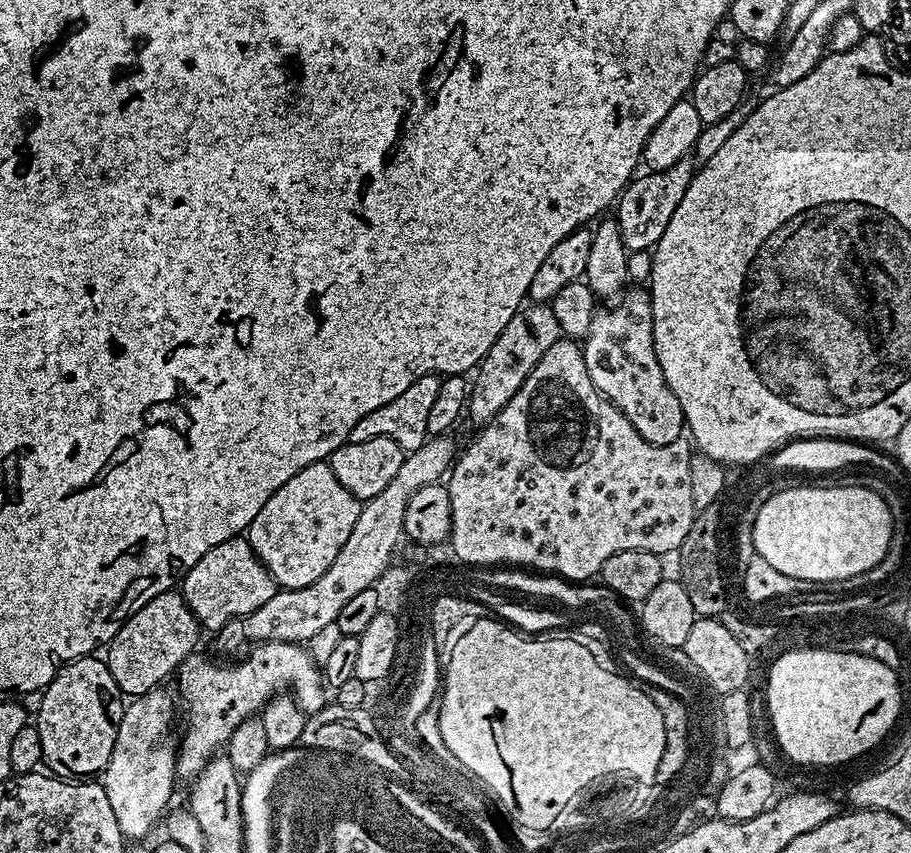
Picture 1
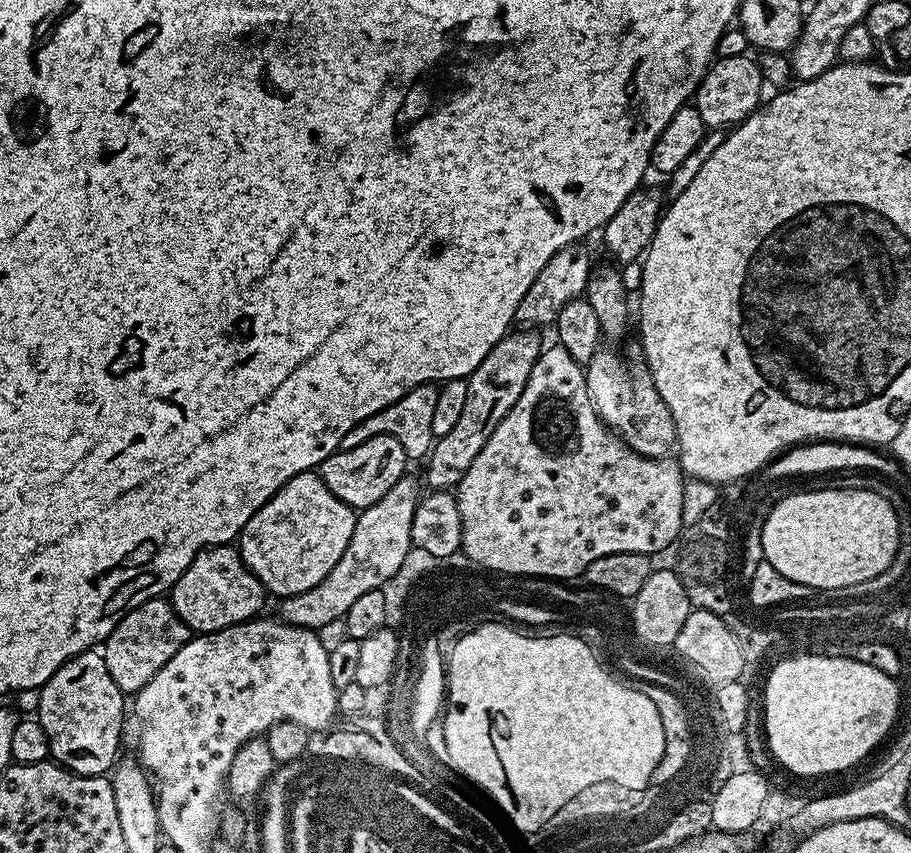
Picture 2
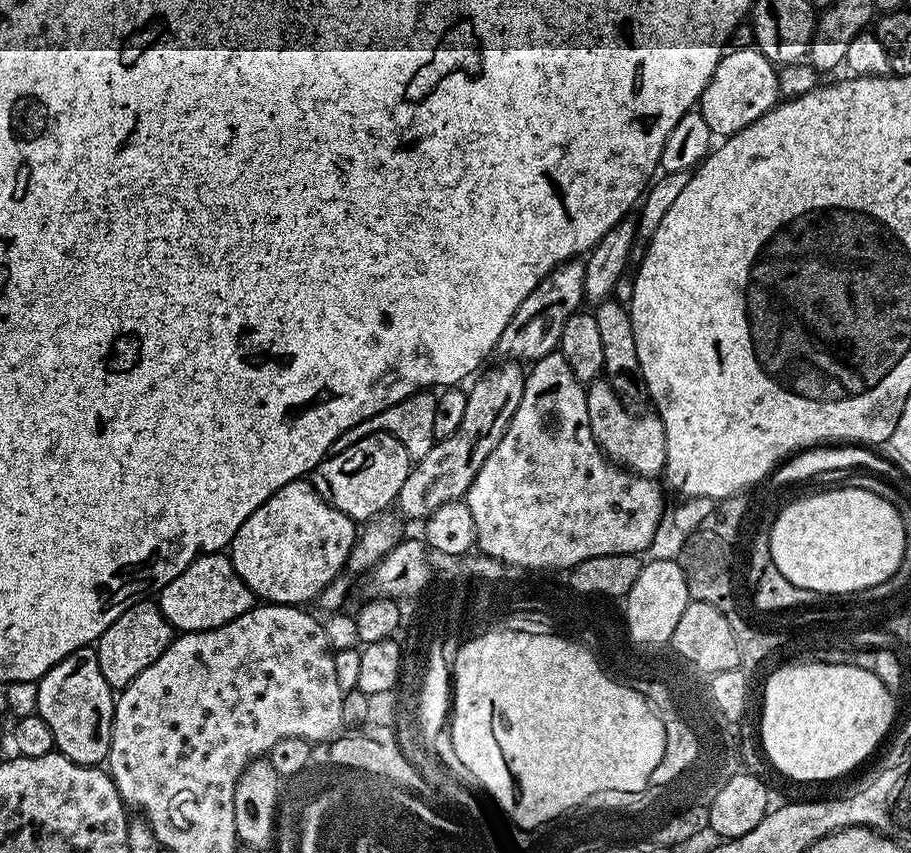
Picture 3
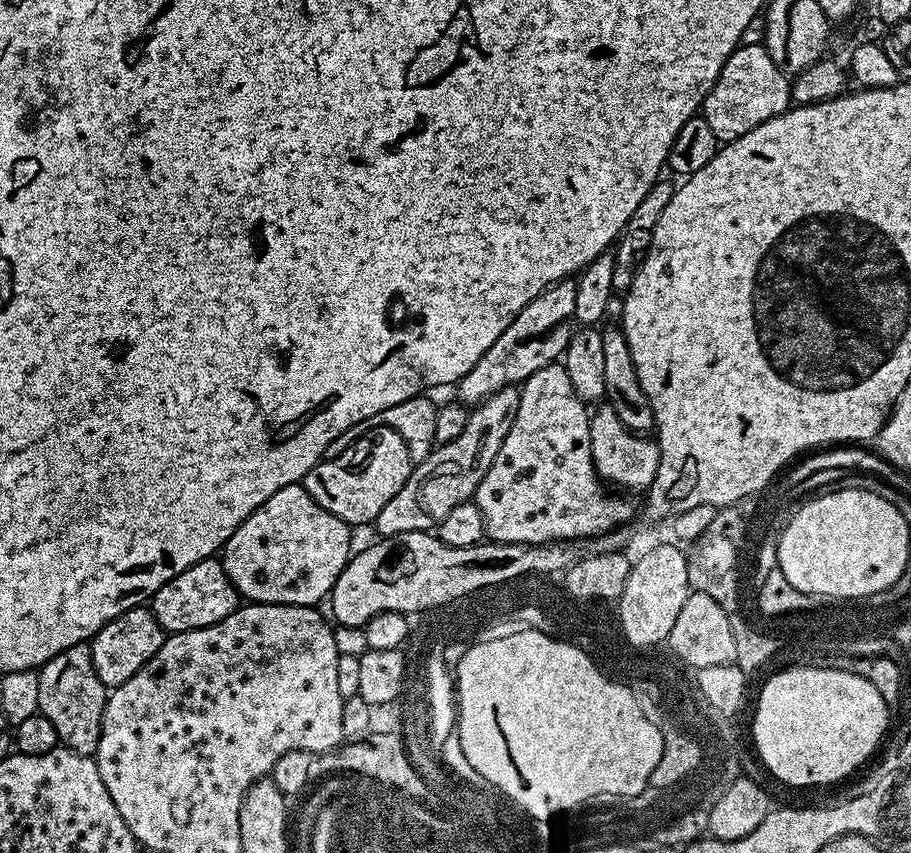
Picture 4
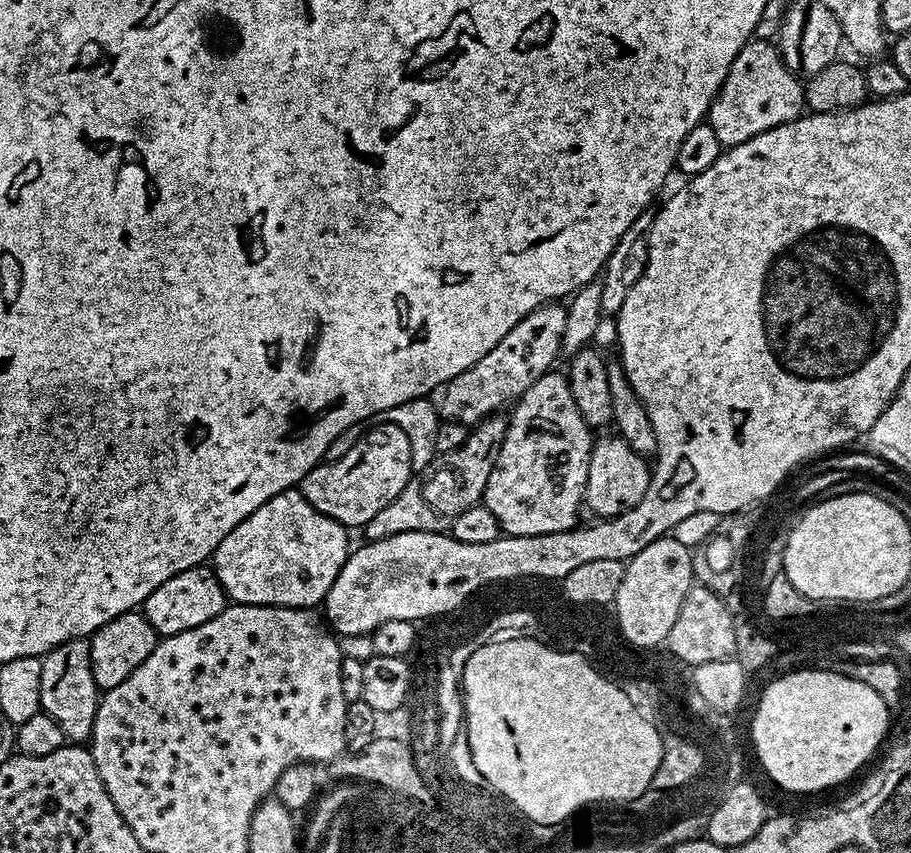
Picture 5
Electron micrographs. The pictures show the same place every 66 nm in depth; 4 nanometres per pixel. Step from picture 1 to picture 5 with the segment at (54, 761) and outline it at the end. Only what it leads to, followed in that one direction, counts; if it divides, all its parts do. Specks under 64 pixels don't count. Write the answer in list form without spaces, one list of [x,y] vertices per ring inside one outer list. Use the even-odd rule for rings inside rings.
[[[87,639],[71,640],[58,646],[43,657],[42,682],[40,683],[40,707],[58,726],[62,726],[65,737],[72,742],[88,742],[92,738],[92,727],[96,708],[100,705],[101,689],[96,687],[90,666],[90,643]]]

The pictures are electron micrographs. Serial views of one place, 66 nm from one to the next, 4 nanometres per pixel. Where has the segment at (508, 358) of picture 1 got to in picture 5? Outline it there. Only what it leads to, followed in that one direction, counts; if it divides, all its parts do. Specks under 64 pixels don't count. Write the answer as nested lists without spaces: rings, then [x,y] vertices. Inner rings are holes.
[[[493,414],[481,420],[469,431],[466,442],[462,442],[458,450],[436,455],[425,468],[413,475],[402,494],[398,494],[390,506],[374,514],[374,518],[362,529],[363,539],[381,540],[399,532],[447,533],[458,514],[466,514],[466,510],[483,501],[486,482],[490,478],[490,470],[494,470],[494,462],[506,438],[507,429],[507,415]]]

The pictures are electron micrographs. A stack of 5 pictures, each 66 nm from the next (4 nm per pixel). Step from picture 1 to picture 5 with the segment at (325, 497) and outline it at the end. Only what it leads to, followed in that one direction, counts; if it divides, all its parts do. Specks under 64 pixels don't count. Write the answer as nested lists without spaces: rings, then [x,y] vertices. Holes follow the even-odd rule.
[[[288,488],[234,526],[212,553],[210,564],[229,601],[312,608],[323,601],[347,562],[348,536],[349,529],[314,510],[299,490]]]

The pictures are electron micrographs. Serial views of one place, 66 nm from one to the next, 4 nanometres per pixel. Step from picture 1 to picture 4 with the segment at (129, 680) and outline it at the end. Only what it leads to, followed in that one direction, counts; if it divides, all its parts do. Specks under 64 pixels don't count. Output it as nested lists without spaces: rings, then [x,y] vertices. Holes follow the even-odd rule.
[[[148,606],[131,608],[118,614],[118,618],[106,622],[106,626],[102,626],[90,641],[94,670],[104,683],[105,689],[117,688],[119,684],[138,674],[138,670],[142,670],[142,666],[146,666],[146,662],[150,662],[150,658],[158,654],[165,639],[164,628],[157,622],[155,614]]]

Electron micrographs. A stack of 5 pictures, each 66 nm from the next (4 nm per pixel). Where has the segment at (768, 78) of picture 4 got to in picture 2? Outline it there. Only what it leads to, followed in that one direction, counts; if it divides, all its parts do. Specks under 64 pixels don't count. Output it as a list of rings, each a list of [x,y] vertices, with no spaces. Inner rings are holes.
[[[751,55],[713,59],[696,88],[694,106],[702,114],[702,122],[708,130],[728,130],[743,122],[762,103],[766,81],[759,63]]]

